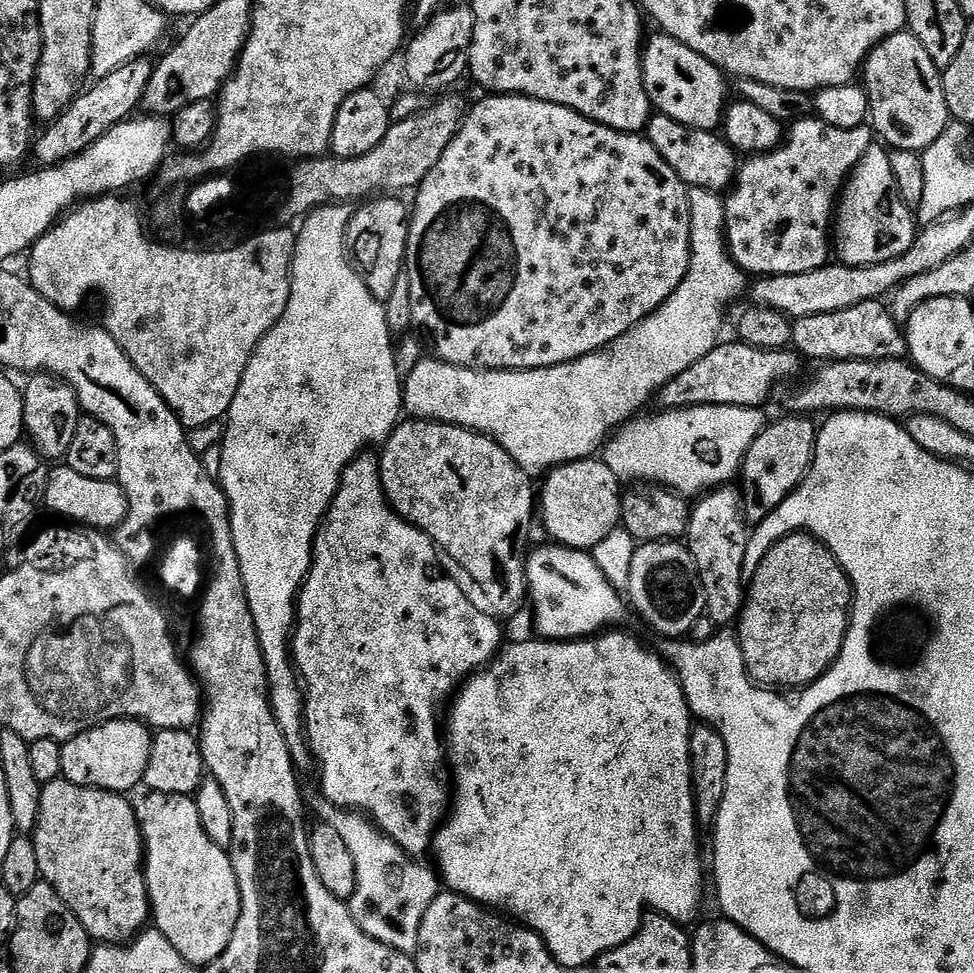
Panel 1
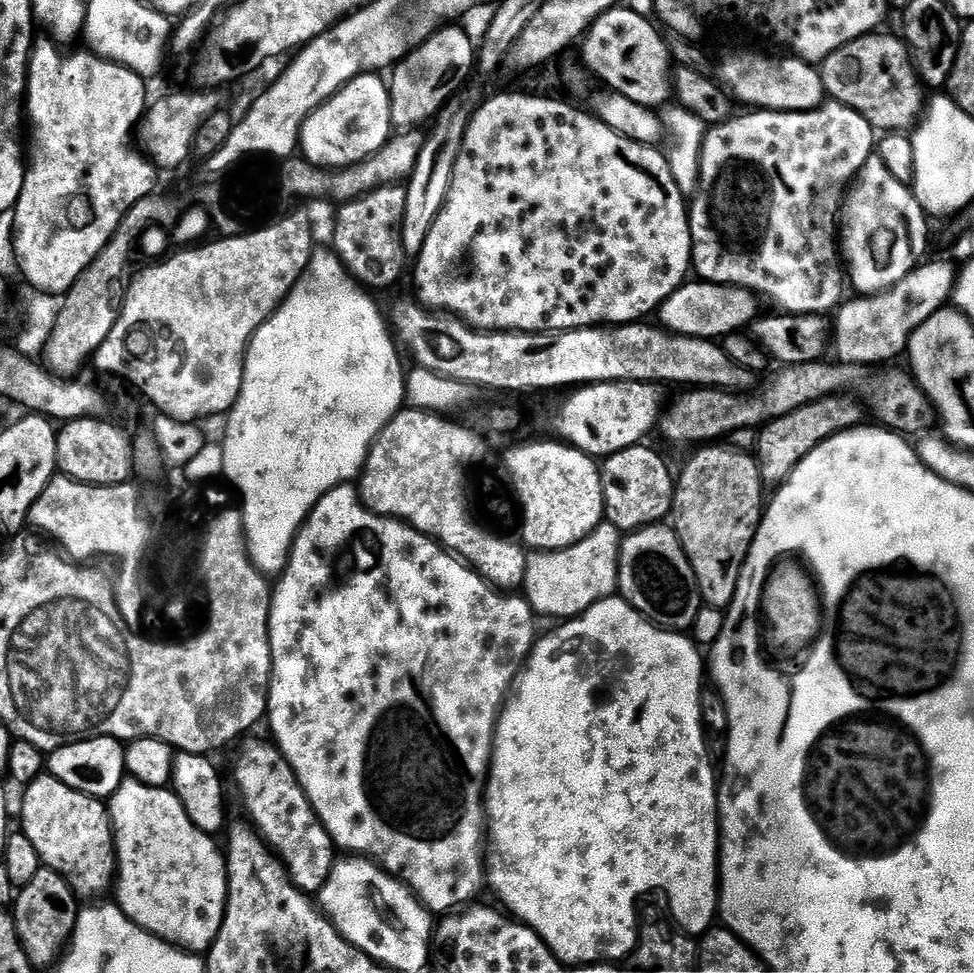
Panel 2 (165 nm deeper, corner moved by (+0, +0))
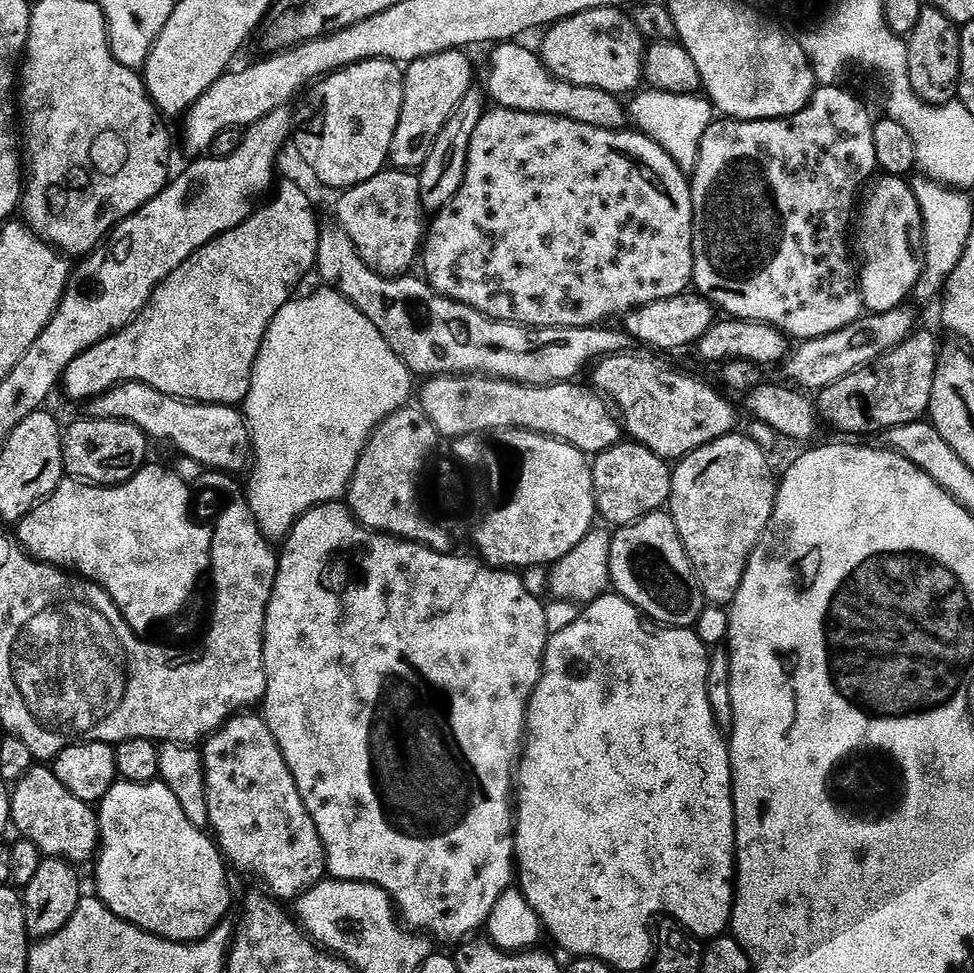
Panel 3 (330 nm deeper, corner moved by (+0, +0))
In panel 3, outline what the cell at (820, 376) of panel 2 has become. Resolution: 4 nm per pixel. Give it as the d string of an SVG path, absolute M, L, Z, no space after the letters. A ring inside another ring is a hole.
M628 355L603 357L591 369L590 384L611 405L623 431L627 435L629 432L635 443L646 446L664 460L679 462L694 450L737 431L736 408L732 405L735 403L723 391L715 392L698 377L687 376L664 360Z

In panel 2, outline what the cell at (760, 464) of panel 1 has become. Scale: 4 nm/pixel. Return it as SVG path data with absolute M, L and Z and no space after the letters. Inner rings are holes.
M847 395L827 396L818 402L810 402L782 418L770 421L759 429L754 455L760 465L760 479L768 486L779 486L789 474L822 442L840 432L848 432L861 423L862 404L859 399Z

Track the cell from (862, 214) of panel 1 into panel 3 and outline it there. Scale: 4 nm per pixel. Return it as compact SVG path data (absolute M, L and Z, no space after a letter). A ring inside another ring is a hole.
M884 174L871 185L871 188L872 193L869 194L865 204L863 201L862 211L858 216L860 248L864 251L864 265L862 263L859 265L858 275L865 309L869 313L880 315L899 309L904 304L903 300L915 293L918 278L924 272L924 223L918 202L912 193L911 183L905 177Z

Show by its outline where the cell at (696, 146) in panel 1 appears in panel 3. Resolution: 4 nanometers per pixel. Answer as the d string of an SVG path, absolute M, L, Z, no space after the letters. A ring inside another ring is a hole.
M501 42L491 49L492 61L488 64L487 99L497 107L510 108L530 114L546 114L566 118L570 122L582 122L582 126L594 126L611 132L623 129L626 112L620 109L615 95L606 90L588 86L574 86L559 80L544 67L543 59L535 51L523 48L520 42Z

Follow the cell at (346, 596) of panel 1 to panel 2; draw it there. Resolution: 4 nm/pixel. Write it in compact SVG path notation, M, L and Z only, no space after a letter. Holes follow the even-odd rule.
M348 482L330 490L312 507L312 513L292 543L288 565L277 580L280 581L272 588L268 623L272 684L268 688L266 724L272 727L271 739L286 762L290 762L300 788L330 834L333 845L340 850L345 848L345 853L371 858L388 875L408 885L420 903L433 914L448 914L475 901L472 899L486 884L482 841L486 836L484 798L492 763L492 740L496 736L496 719L500 710L538 639L538 620L531 605L523 595L501 594L431 536L422 535L402 520L371 512L360 499L359 491Z

